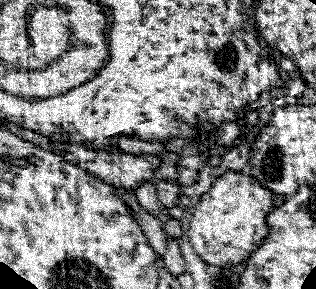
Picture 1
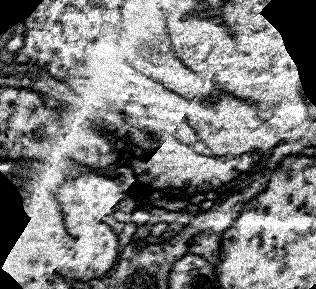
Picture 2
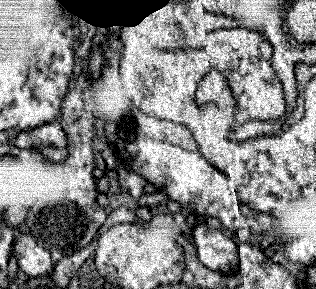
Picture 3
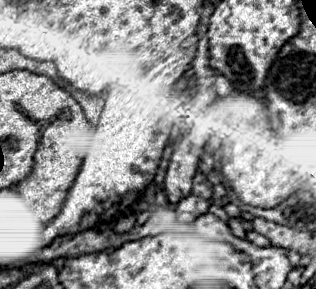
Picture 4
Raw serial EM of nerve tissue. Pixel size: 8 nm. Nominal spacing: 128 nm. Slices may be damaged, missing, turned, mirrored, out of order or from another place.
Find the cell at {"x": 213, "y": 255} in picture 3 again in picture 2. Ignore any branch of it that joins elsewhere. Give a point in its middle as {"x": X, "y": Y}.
{"x": 82, "y": 146}

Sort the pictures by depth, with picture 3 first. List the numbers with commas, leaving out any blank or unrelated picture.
3, 2, 4, 1

